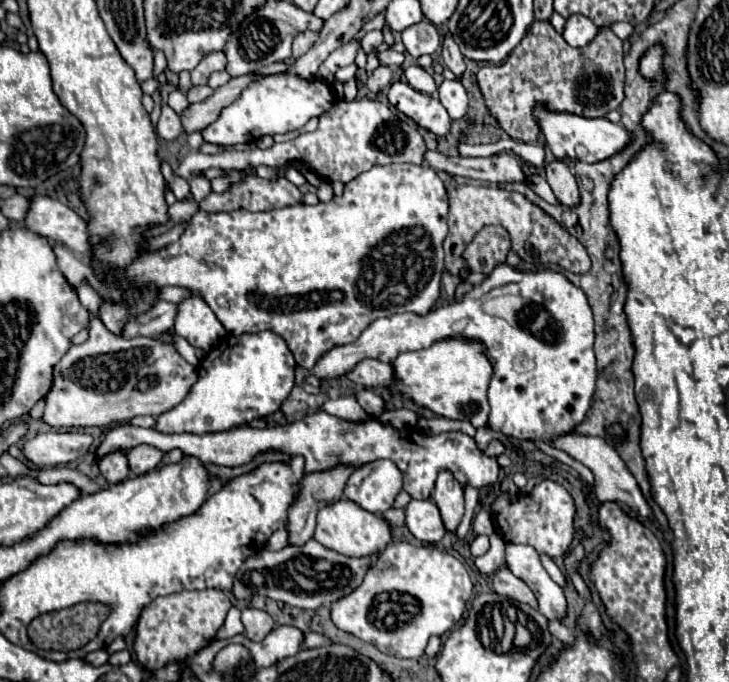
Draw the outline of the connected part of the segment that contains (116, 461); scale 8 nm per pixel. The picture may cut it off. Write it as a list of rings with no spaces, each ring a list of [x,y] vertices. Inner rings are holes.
[[[123,451],[109,453],[99,461],[99,471],[105,477],[107,483],[117,485],[129,477],[129,467],[127,467],[127,455]]]

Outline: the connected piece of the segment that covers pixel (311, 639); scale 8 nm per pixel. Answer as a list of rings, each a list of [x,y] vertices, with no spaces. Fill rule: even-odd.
[[[307,633],[303,637],[303,649],[317,649],[323,647],[327,643],[327,639],[323,635],[315,635],[315,633]]]

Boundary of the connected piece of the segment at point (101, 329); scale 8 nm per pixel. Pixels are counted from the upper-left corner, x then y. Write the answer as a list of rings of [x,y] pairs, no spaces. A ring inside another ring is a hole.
[[[91,317],[89,339],[81,345],[73,345],[53,369],[53,385],[45,395],[43,421],[51,427],[109,427],[123,421],[127,423],[137,415],[159,417],[167,409],[179,405],[195,381],[197,369],[183,361],[173,345],[151,337],[117,337],[99,321],[99,317]]]

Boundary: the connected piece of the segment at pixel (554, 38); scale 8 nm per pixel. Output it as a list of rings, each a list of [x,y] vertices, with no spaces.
[[[535,21],[503,65],[483,65],[479,69],[477,85],[489,115],[499,127],[515,141],[535,143],[541,135],[539,121],[533,117],[539,101],[547,109],[555,109],[555,113],[579,113],[591,119],[607,117],[609,111],[619,109],[625,97],[623,41],[611,29],[603,27],[589,45],[573,49],[551,23]]]

